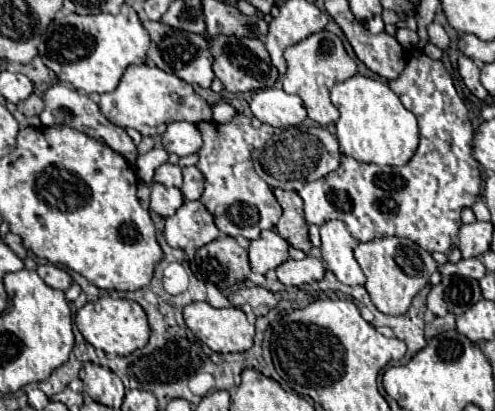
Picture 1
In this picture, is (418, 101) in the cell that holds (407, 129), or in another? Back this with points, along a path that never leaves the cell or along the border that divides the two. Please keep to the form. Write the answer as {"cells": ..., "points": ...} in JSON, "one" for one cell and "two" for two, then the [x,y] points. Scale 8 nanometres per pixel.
{"cells":"two","points":[[392,166],[404,166],[411,160],[419,147],[421,131],[419,130],[415,114],[403,106],[399,96],[389,88],[386,81]]}

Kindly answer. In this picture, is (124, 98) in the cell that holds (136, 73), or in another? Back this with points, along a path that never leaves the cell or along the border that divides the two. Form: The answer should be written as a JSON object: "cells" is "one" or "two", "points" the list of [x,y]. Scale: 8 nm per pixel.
{"cells":"one","points":[[132,86]]}

